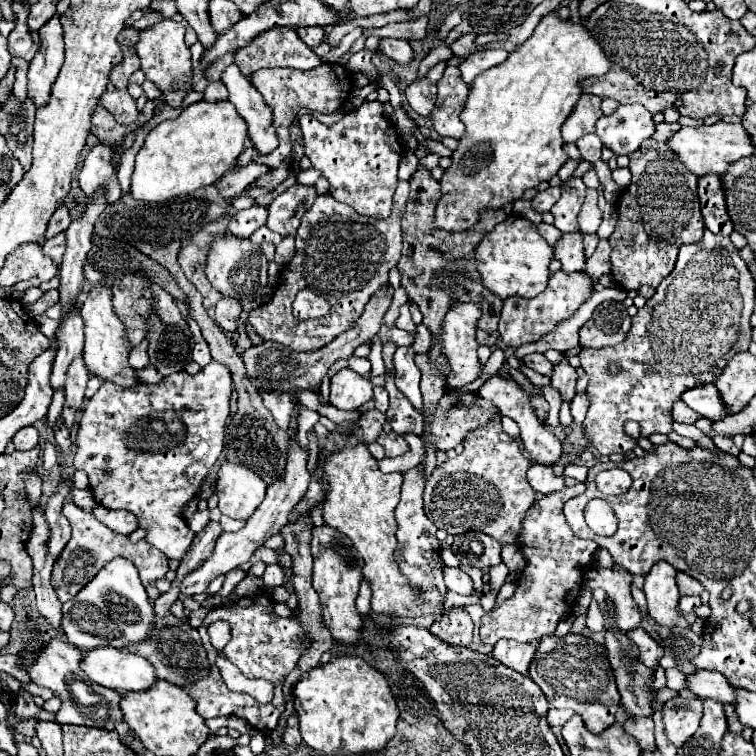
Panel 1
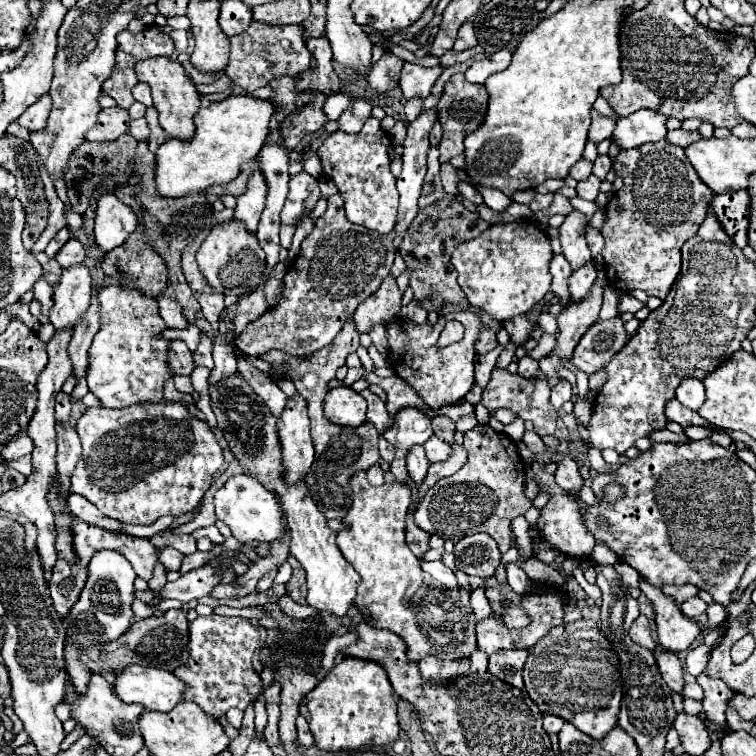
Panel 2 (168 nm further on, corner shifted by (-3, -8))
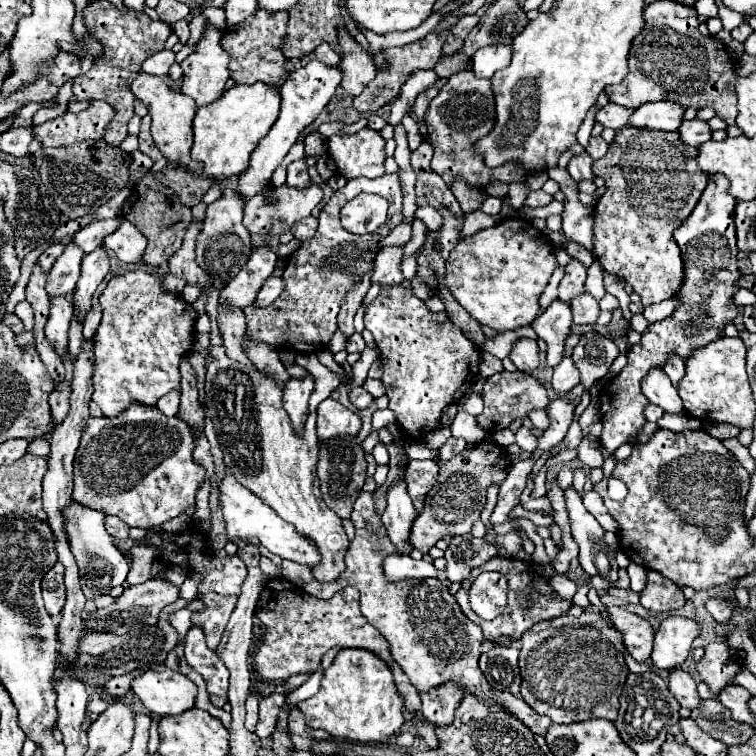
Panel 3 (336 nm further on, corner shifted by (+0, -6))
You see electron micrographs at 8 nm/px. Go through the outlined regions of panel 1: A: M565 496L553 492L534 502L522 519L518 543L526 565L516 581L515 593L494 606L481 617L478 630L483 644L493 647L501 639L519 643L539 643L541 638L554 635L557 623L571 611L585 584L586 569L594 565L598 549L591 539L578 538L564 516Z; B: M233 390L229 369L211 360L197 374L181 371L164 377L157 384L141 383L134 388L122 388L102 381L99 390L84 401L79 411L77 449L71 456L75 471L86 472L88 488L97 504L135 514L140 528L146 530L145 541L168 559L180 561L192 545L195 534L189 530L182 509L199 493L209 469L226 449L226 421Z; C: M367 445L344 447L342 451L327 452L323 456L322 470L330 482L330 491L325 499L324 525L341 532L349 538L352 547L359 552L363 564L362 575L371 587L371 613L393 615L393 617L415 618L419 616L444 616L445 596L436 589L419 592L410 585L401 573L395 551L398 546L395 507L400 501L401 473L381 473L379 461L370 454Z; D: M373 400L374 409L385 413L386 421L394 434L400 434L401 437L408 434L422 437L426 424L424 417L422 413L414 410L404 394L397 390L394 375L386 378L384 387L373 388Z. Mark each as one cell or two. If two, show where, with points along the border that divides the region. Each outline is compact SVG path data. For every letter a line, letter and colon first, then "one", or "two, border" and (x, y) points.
A: one
B: one
C: one
D: two, border (385, 387), (388, 395), (386, 412)

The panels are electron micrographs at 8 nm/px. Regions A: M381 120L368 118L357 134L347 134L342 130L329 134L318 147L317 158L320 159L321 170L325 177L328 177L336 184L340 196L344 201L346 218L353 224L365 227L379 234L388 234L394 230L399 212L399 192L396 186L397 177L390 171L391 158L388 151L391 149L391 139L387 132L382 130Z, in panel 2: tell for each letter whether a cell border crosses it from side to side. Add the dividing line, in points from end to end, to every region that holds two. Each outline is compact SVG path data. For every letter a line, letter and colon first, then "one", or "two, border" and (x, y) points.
A: one

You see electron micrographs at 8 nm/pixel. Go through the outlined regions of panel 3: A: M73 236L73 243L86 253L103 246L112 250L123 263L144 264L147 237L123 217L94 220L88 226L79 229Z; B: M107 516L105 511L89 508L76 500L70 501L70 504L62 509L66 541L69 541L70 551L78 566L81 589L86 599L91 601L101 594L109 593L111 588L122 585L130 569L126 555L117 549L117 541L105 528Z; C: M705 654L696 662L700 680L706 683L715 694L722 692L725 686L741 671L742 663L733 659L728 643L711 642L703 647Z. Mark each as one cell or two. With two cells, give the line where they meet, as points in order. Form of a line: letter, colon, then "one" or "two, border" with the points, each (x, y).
A: two, border (123, 219), (119, 227), (102, 241), (102, 245)
B: one
C: one

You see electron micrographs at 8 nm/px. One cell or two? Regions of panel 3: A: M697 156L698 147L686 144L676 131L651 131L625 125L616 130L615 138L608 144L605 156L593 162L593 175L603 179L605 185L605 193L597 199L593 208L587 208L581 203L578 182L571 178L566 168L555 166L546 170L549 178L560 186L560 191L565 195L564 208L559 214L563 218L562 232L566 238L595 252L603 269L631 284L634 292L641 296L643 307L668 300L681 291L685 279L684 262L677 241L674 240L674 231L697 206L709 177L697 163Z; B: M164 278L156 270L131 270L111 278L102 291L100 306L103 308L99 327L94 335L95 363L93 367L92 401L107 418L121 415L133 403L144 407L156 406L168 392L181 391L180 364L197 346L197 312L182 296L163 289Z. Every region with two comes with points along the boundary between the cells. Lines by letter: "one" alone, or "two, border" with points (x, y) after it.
A: two, border (593, 208), (592, 229), (592, 249)
B: one

